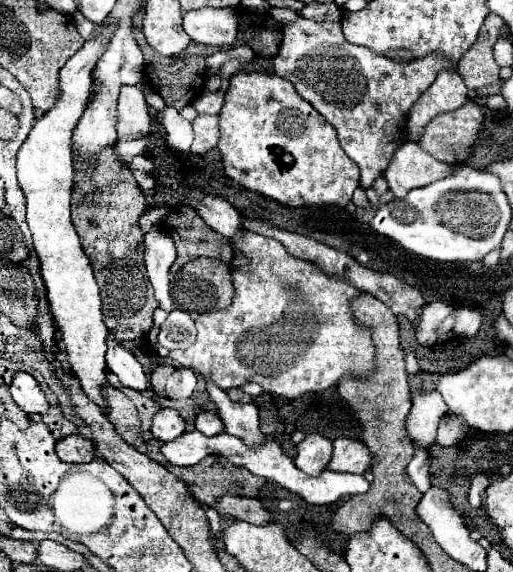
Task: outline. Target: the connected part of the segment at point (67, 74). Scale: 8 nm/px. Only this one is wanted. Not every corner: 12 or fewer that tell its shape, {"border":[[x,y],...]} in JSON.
{"border":[[110,25],[60,69],[18,151],[26,221],[66,359],[102,407],[106,337],[70,221],[72,131]]}

